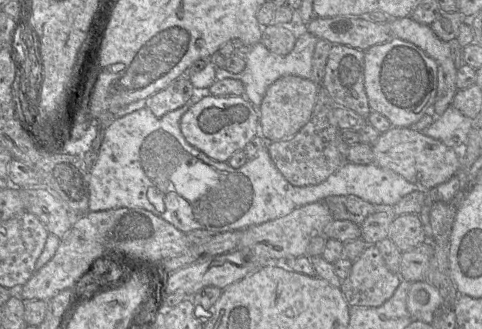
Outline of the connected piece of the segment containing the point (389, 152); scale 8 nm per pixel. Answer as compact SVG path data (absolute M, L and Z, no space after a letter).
M391 127L381 133L372 149L376 165L392 170L423 190L431 190L449 181L461 168L459 149L449 147L412 127Z

